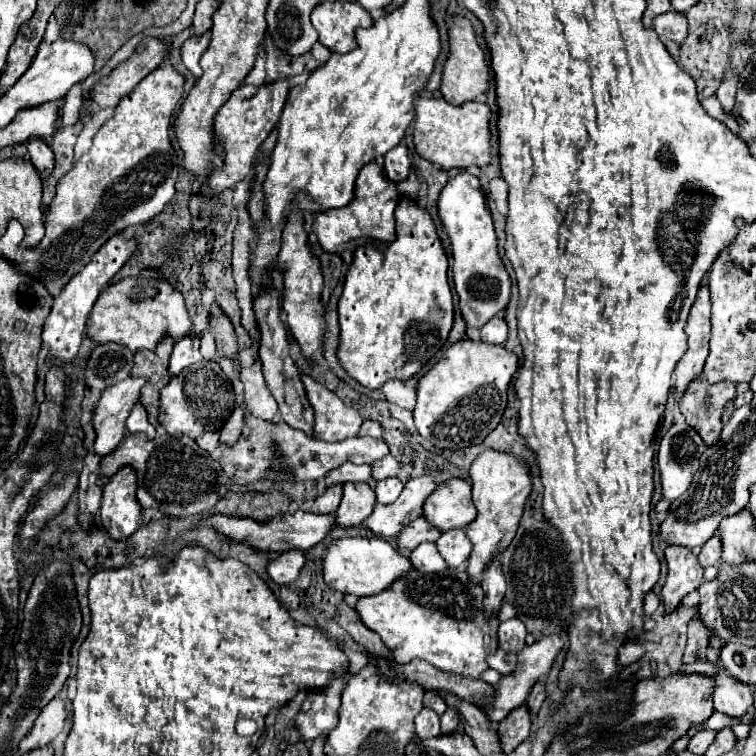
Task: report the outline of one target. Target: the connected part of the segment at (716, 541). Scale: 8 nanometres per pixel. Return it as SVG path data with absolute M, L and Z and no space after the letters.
M715 532L711 540L701 548L699 562L703 568L707 568L707 566L717 566L719 560L721 560L721 536L719 532Z

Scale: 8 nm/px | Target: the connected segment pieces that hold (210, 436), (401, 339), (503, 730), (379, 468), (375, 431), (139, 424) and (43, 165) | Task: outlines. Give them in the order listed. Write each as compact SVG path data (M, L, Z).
M213 430L213 432L205 432L205 434L201 434L195 442L203 448L203 450L207 450L207 452L213 452L217 446L219 446L219 430Z
M403 196L399 206L397 206L397 238L387 246L387 250L379 250L375 244L365 244L361 248L355 250L355 260L349 266L347 274L345 274L345 288L343 288L343 296L339 300L339 326L341 326L341 344L339 344L339 352L337 358L343 364L343 368L347 370L347 374L351 378L355 378L359 384L377 390L381 388L387 380L397 378L397 380L407 380L415 374L421 372L421 368L439 352L439 348L445 344L449 330L453 324L453 304L451 304L451 290L447 284L447 254L443 250L441 238L437 236L437 228L435 222L431 218L431 214L427 212L427 208L421 208L413 198Z
M523 704L515 708L501 724L499 724L499 734L501 734L501 746L503 752L509 754L513 752L523 740L529 738L531 732L531 712Z
M385 456L383 460L373 462L373 478L375 480L385 480L391 476L397 476L401 470L401 464L397 464L397 460L393 456Z
M365 420L363 426L361 426L359 436L373 436L373 438L379 438L379 436L383 436L383 428L381 428L381 424L375 422L375 420Z
M141 402L135 404L131 416L127 418L127 430L129 430L129 432L143 432L143 434L147 434L149 438L155 438L155 428L149 424L149 420L147 420L147 410L143 408Z
M31 138L29 144L27 144L27 150L31 154L31 164L39 172L41 180L45 180L53 172L53 152L51 152L51 148L43 140Z

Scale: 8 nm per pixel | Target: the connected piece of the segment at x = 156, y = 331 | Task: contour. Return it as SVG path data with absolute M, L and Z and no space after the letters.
M129 276L111 286L107 286L99 300L93 306L87 334L99 342L117 342L125 344L129 350L147 348L153 350L161 342L161 338L171 336L175 342L187 336L193 328L189 312L185 308L185 300L179 290L175 290L165 280L153 280L151 276Z

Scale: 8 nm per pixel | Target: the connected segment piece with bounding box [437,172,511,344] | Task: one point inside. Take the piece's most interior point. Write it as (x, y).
(484, 287)

